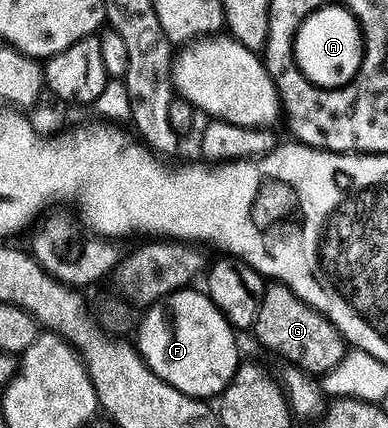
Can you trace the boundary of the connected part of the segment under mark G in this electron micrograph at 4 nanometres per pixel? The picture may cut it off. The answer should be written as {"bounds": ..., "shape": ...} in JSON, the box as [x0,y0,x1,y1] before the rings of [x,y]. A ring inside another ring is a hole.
{"bounds":[253,285,349,376],"shape":[[[268,285],[261,300],[261,312],[257,312],[257,324],[253,337],[267,350],[280,354],[287,364],[299,367],[312,376],[324,376],[337,368],[349,353],[348,343],[337,327],[321,312],[314,310],[287,286]]]}

